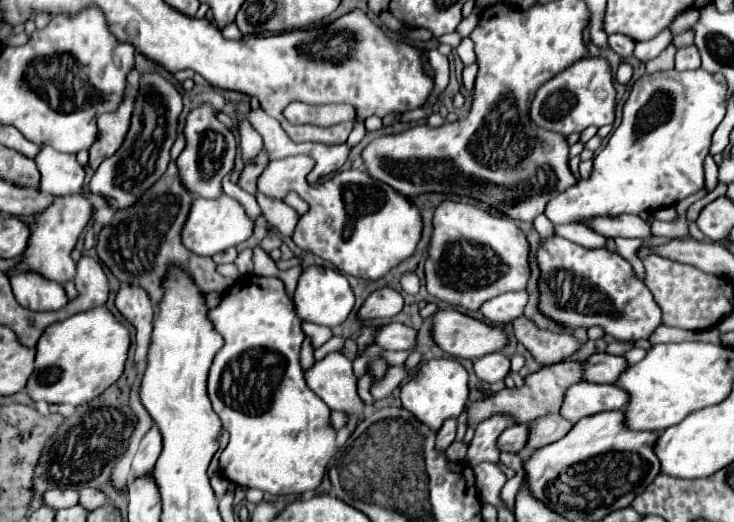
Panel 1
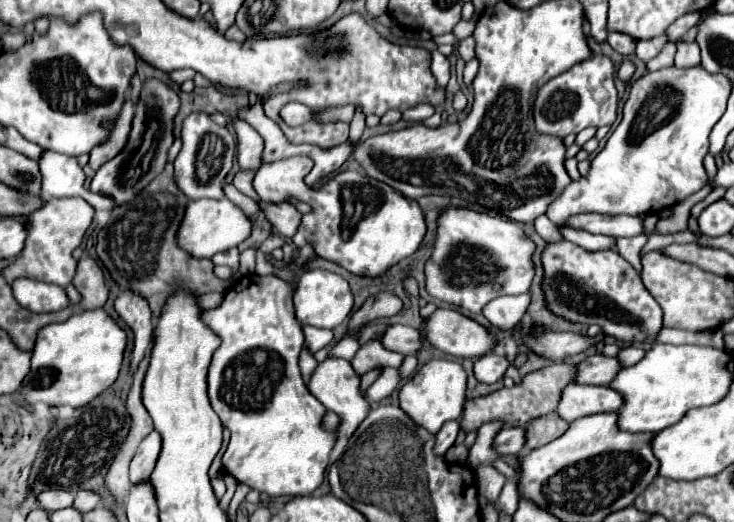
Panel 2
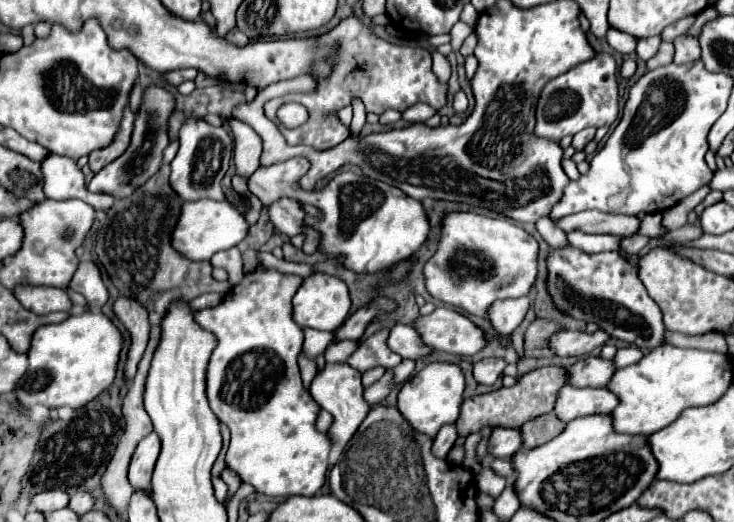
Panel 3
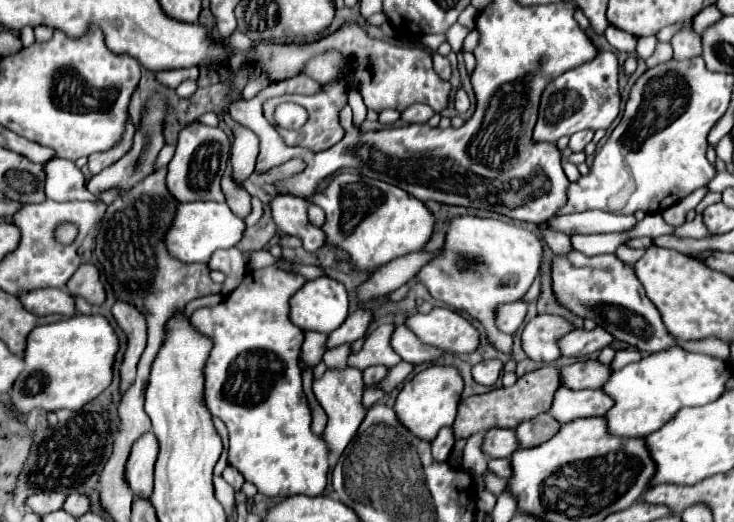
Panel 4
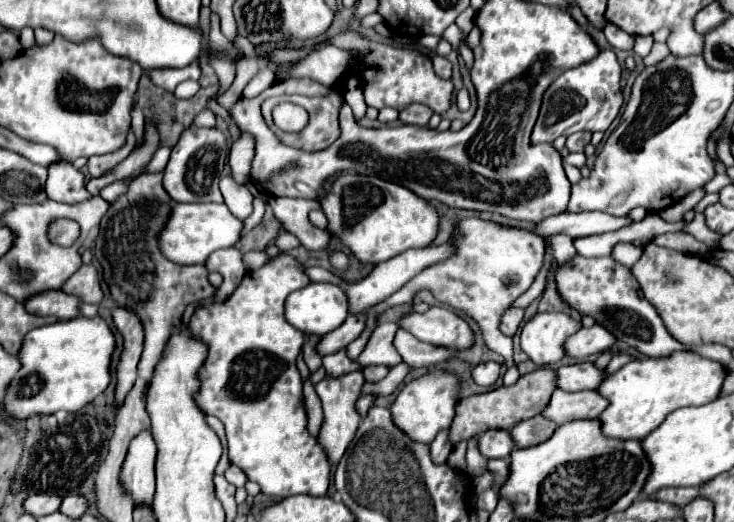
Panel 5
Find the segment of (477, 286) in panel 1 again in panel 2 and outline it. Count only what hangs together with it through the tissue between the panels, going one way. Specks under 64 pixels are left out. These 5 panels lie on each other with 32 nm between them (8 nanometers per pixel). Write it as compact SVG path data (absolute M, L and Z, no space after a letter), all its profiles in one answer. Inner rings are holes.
M446 208L440 212L438 218L438 236L436 248L430 260L426 262L426 278L428 278L428 294L452 304L460 306L472 314L482 314L484 306L494 300L496 296L518 296L528 294L530 282L534 278L534 256L536 244L518 228L512 220L503 214L488 216L486 212L474 212L466 208Z

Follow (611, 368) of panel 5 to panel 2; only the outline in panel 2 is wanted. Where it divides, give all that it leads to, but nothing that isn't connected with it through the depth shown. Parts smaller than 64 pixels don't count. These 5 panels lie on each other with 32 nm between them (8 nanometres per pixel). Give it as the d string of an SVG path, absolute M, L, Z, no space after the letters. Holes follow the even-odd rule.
M628 346L624 350L618 352L618 360L622 364L622 368L626 366L634 366L636 362L640 362L644 358L644 350L642 348L636 348L636 346Z

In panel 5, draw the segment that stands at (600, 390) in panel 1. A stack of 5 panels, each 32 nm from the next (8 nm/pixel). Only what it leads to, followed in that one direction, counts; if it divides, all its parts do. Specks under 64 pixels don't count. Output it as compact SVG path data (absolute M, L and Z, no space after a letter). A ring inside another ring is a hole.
M554 390L548 406L542 410L542 416L560 426L572 420L592 420L606 408L606 404L608 402L596 390Z

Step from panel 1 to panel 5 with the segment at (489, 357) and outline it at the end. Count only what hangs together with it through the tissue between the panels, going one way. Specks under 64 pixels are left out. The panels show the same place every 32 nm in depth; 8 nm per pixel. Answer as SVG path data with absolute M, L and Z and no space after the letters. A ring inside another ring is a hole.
M486 362L486 364L476 364L472 368L472 380L478 386L492 386L500 376L500 364L498 362Z

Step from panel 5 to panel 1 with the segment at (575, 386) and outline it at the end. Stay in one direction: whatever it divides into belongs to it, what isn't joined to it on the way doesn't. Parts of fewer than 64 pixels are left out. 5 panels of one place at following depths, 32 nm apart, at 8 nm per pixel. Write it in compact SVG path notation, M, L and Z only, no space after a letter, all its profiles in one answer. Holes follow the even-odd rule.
M592 354L584 364L584 374L582 380L584 382L592 382L592 384L612 384L620 372L624 372L628 368L626 360L622 356L610 356L610 354Z

